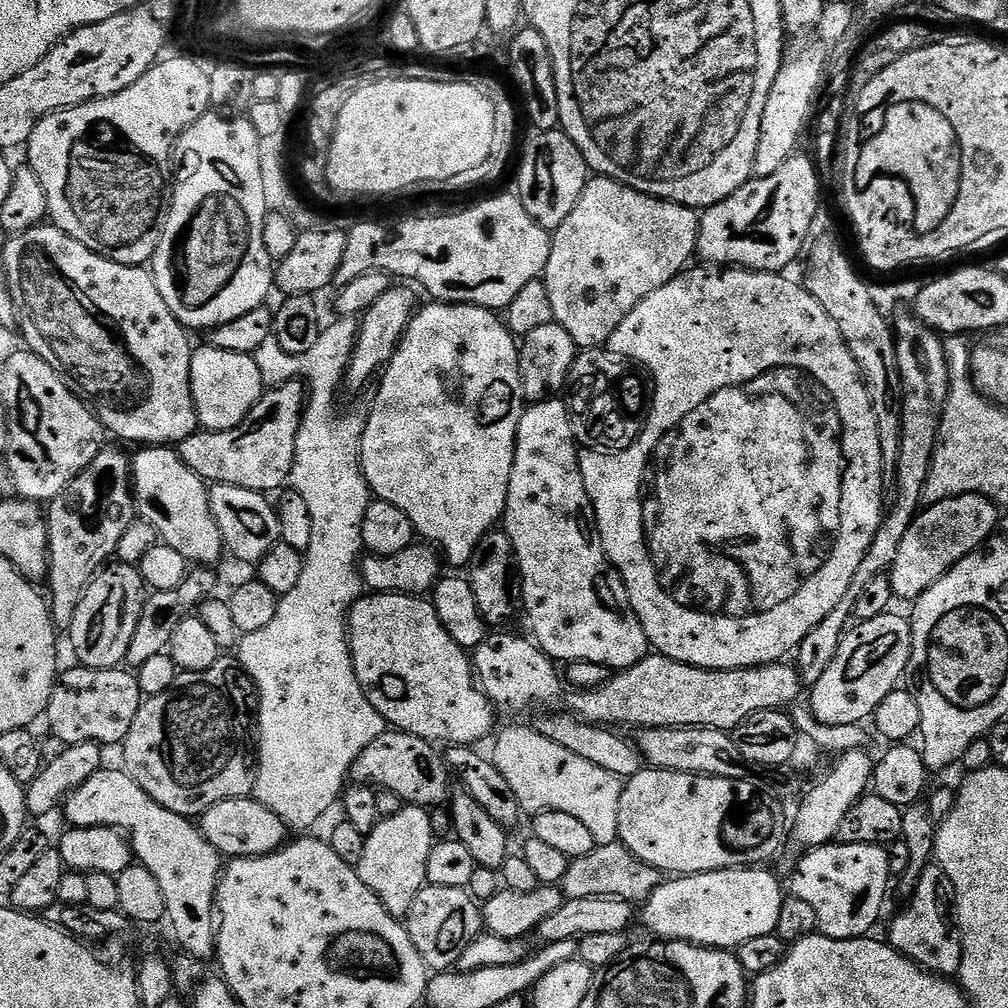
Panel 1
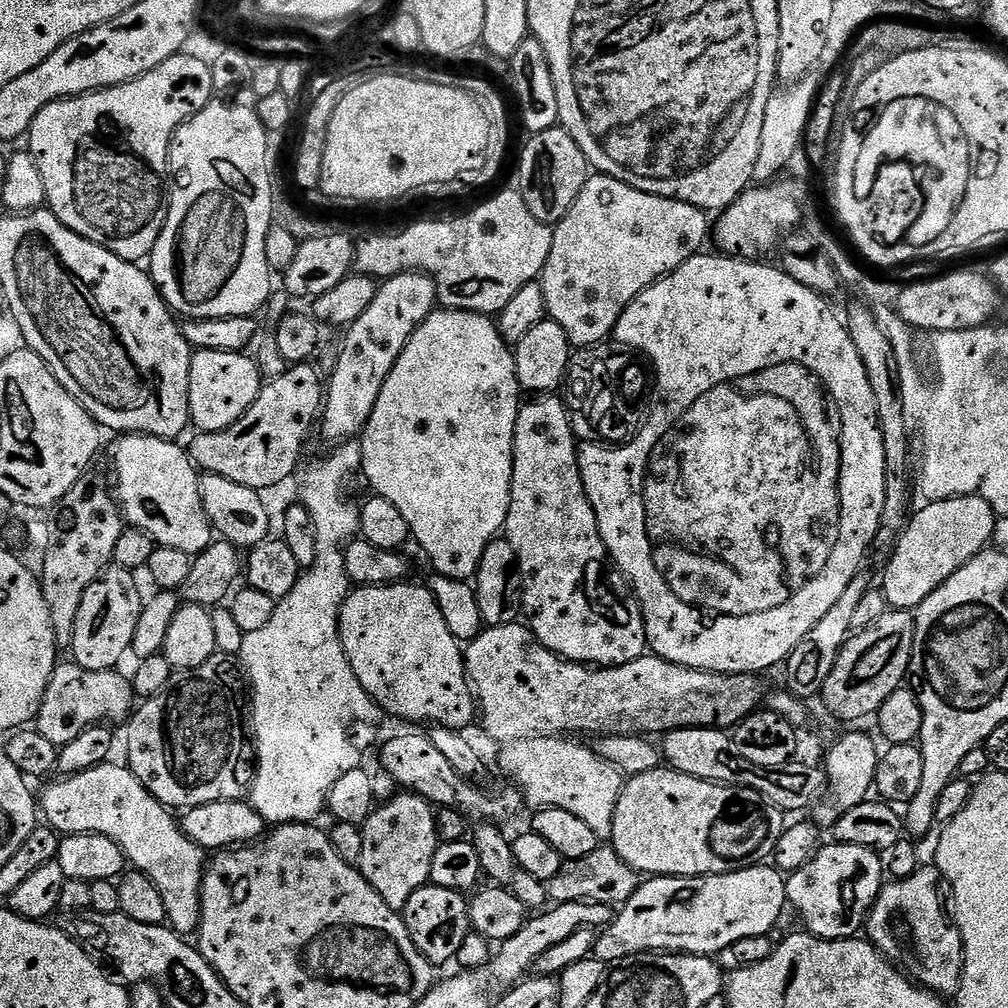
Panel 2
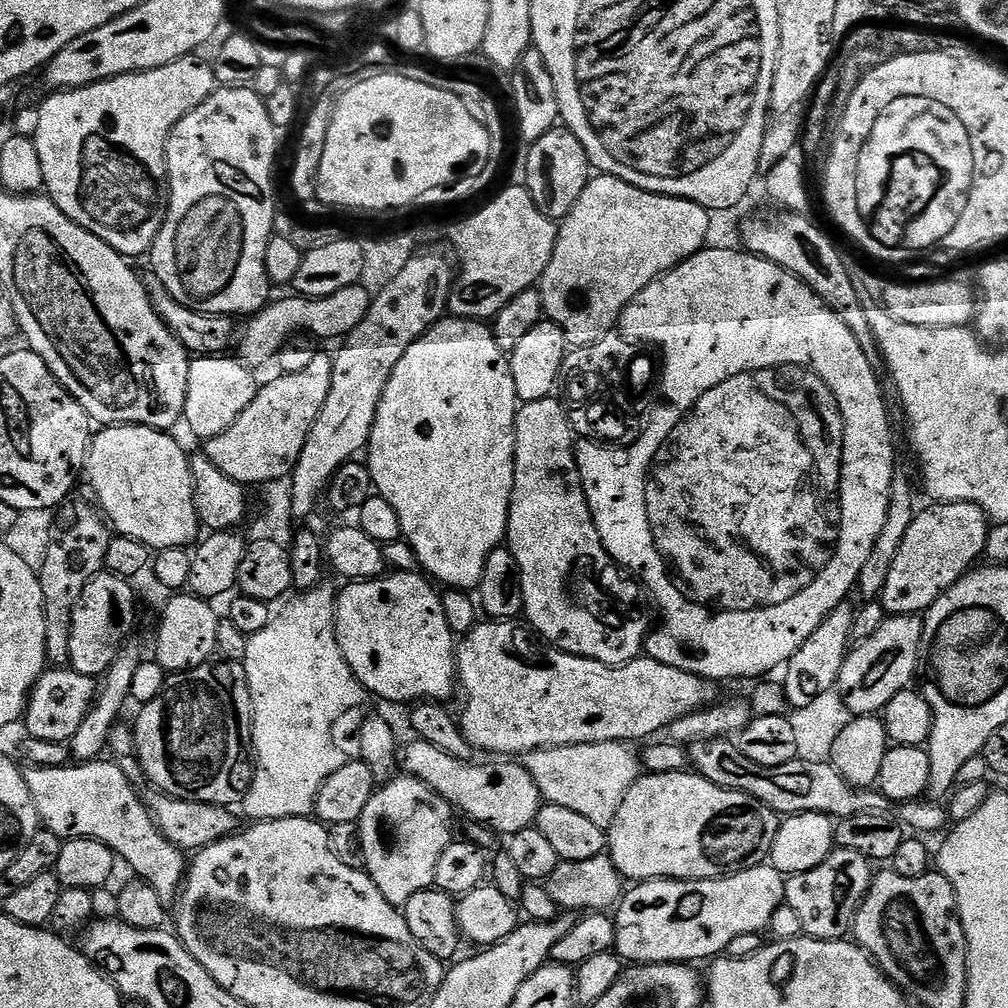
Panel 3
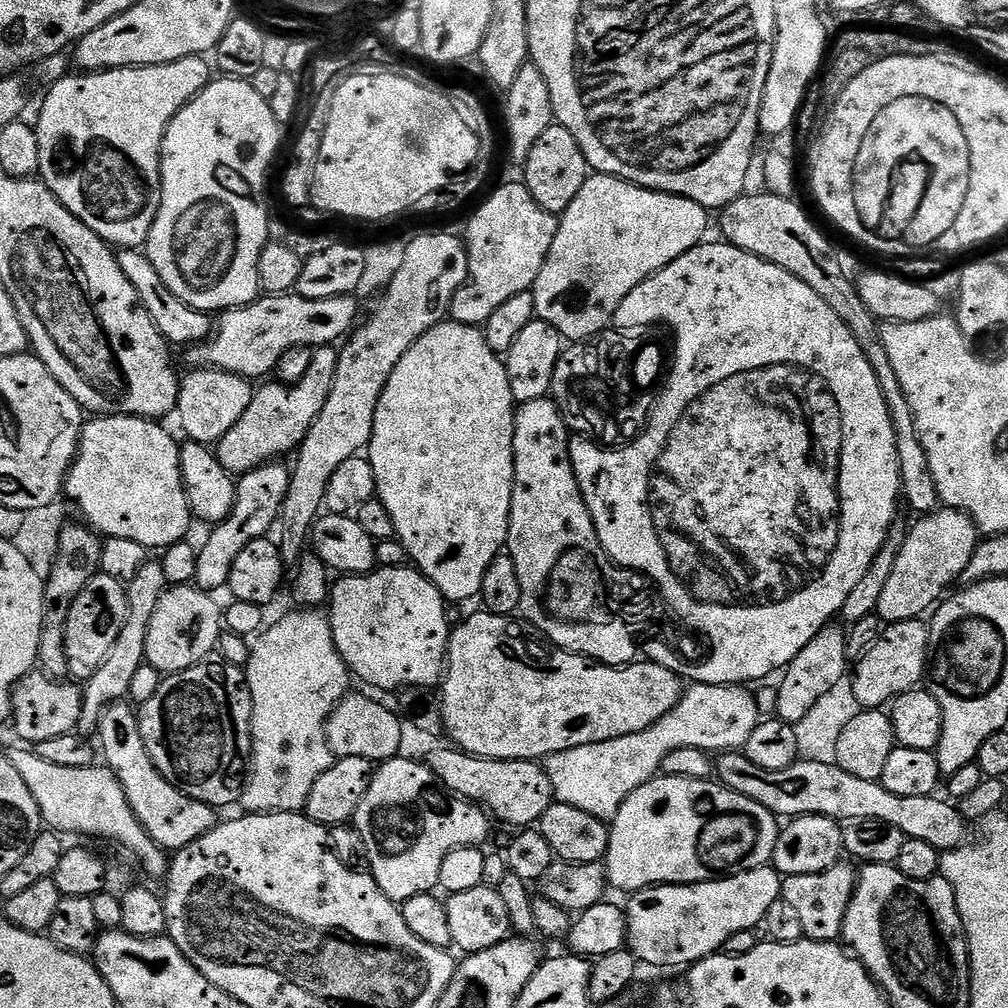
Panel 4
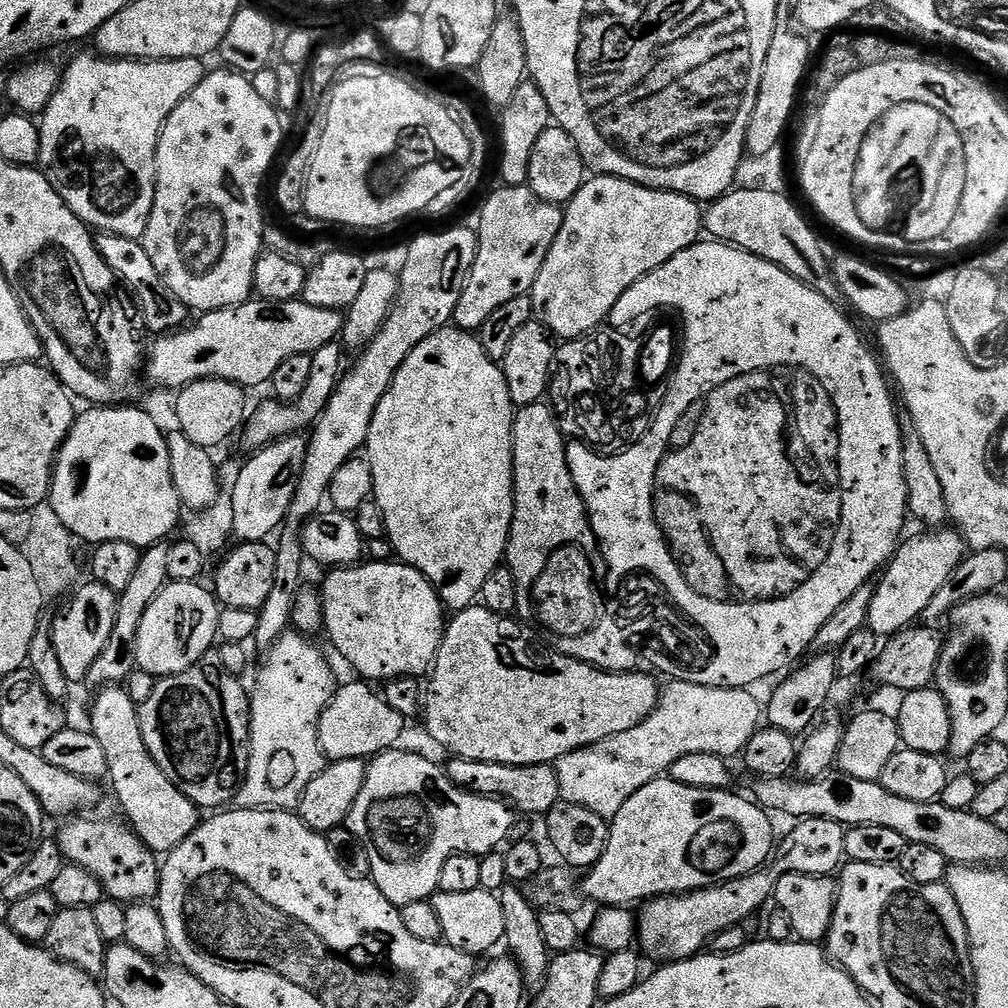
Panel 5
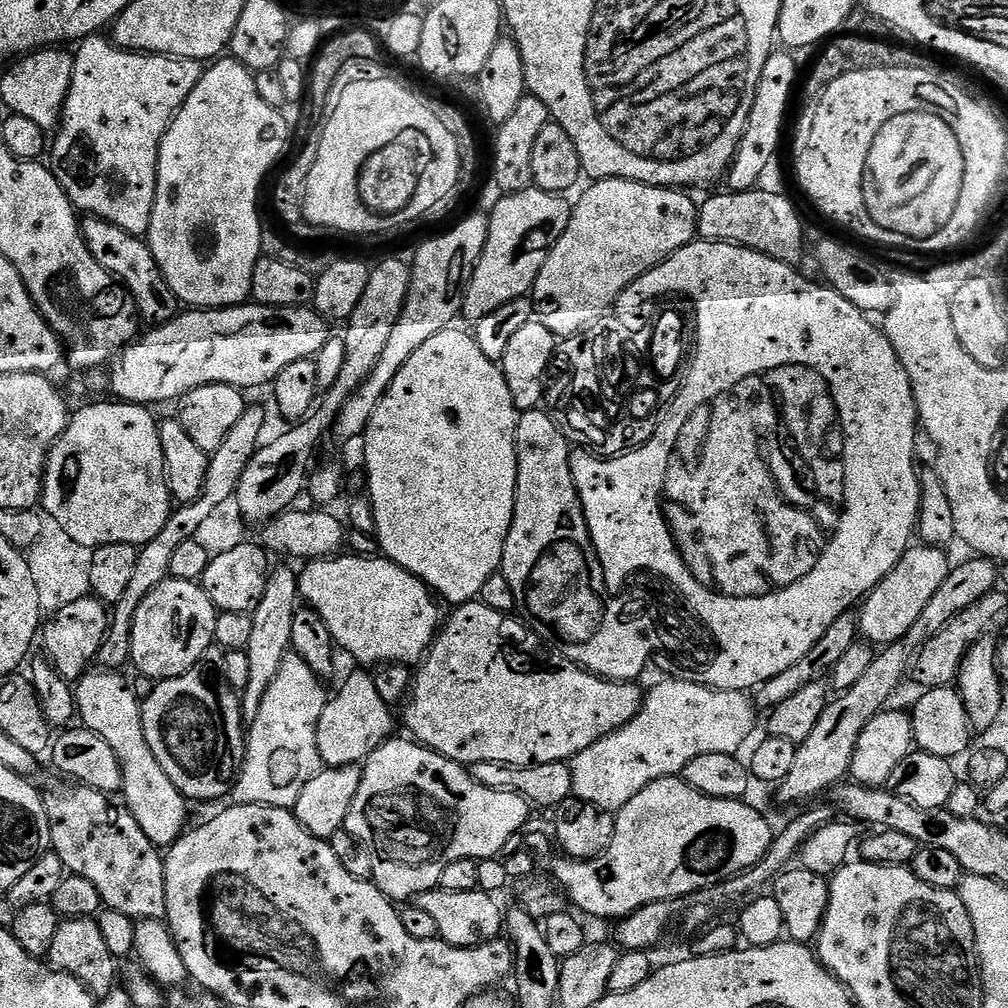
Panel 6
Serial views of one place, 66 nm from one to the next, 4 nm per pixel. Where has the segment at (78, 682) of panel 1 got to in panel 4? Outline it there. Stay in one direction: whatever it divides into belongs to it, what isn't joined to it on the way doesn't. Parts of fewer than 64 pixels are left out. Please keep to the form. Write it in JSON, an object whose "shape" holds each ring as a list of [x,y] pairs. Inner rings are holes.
{"shape":[[[33,670],[26,673],[12,690],[10,724],[11,727],[16,727],[16,732],[25,740],[25,745],[35,746],[50,742],[50,738],[73,735],[80,727],[83,705],[81,689],[75,683],[51,680],[43,672]]]}

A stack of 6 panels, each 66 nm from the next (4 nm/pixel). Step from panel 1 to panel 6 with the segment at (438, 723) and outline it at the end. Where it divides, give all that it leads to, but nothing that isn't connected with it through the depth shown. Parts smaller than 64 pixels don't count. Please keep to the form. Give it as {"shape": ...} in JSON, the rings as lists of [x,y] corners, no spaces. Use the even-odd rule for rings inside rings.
{"shape":[[[344,555],[309,560],[298,572],[299,599],[326,622],[333,645],[337,649],[345,648],[360,666],[412,666],[423,661],[442,624],[437,601],[428,585],[379,555]]]}

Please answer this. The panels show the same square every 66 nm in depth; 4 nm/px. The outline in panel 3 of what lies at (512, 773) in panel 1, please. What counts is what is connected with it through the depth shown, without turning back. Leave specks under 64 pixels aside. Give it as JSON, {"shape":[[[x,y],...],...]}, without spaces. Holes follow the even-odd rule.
{"shape":[[[624,742],[539,748],[527,753],[522,763],[534,778],[543,803],[566,806],[607,830],[614,822],[614,814],[618,814],[618,806],[622,806],[622,798],[642,775],[641,759],[628,748],[631,747]]]}

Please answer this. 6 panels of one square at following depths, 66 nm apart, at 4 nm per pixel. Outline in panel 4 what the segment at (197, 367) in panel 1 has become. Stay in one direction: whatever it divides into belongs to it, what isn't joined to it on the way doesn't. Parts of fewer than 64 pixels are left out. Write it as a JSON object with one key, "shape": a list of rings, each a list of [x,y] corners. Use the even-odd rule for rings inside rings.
{"shape":[[[202,368],[192,370],[180,382],[180,397],[176,403],[176,412],[180,416],[180,424],[184,427],[185,437],[199,444],[215,446],[220,439],[246,414],[246,406],[250,406],[254,388],[245,377],[235,376],[229,372],[221,372],[219,368]]]}

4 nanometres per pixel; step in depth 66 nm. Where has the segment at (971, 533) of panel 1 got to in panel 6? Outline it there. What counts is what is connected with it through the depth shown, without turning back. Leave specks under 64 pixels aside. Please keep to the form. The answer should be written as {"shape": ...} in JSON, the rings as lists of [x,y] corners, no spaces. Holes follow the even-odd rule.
{"shape":[[[909,546],[904,556],[874,586],[874,590],[864,597],[858,608],[858,632],[873,646],[887,646],[900,640],[918,622],[918,614],[926,610],[930,598],[938,591],[938,586],[948,577],[950,563],[944,557],[945,549],[940,546]]]}

